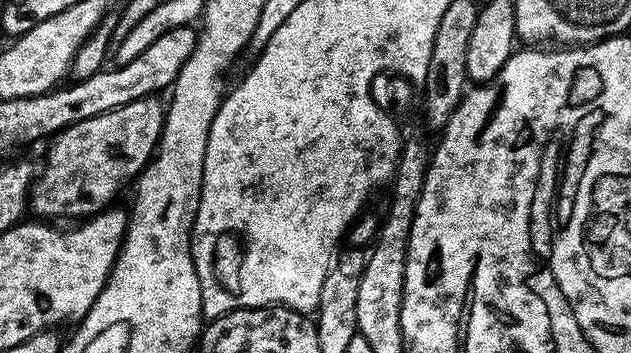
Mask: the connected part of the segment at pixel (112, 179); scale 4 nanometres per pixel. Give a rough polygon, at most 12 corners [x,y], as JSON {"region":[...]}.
{"region":[[157,96],[49,142],[29,208],[89,219],[158,147]]}

